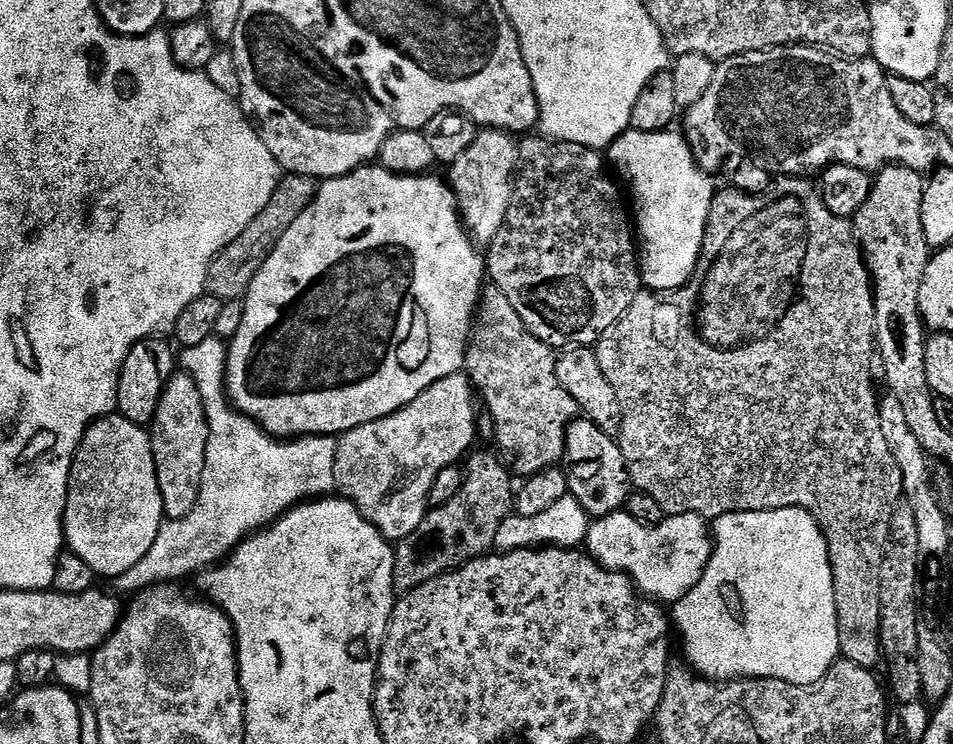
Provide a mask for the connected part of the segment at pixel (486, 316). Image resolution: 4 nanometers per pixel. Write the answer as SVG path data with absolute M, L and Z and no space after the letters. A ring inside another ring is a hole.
M488 286L481 291L464 368L496 423L495 441L516 459L510 468L517 477L529 478L555 469L564 459L566 430L577 419L578 409L574 398L558 382L556 358L554 349L542 343L518 318L518 310L510 306L510 298L502 290Z

